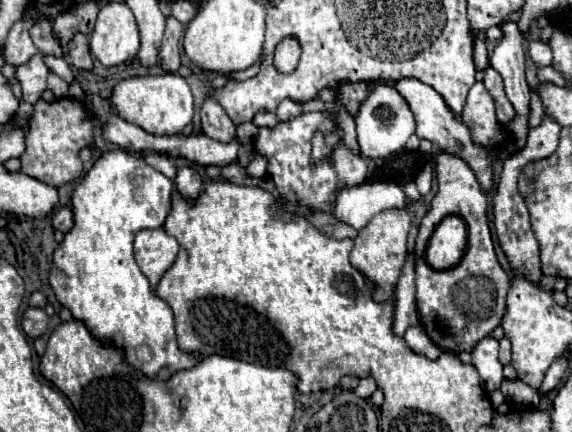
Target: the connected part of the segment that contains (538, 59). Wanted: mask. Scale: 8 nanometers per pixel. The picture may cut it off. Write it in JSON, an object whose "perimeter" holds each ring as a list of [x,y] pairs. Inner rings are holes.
{"perimeter":[[[542,40],[530,41],[528,54],[529,57],[532,57],[532,61],[536,65],[540,65],[540,67],[552,63],[552,51],[550,51],[550,47]]]}

